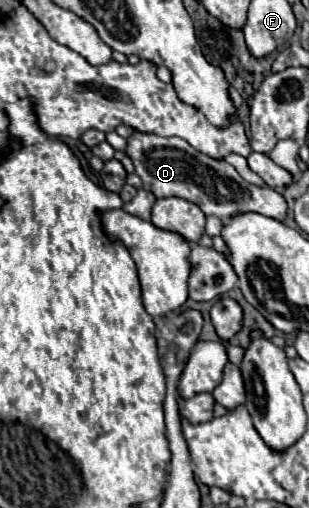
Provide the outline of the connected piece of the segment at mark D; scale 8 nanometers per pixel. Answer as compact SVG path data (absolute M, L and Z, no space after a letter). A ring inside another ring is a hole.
M134 131L128 137L126 153L132 159L144 189L152 191L156 197L182 197L196 203L206 215L220 217L222 221L240 213L260 213L278 221L286 217L286 201L278 191L246 183L230 163L196 151L180 137L160 137L154 133Z

